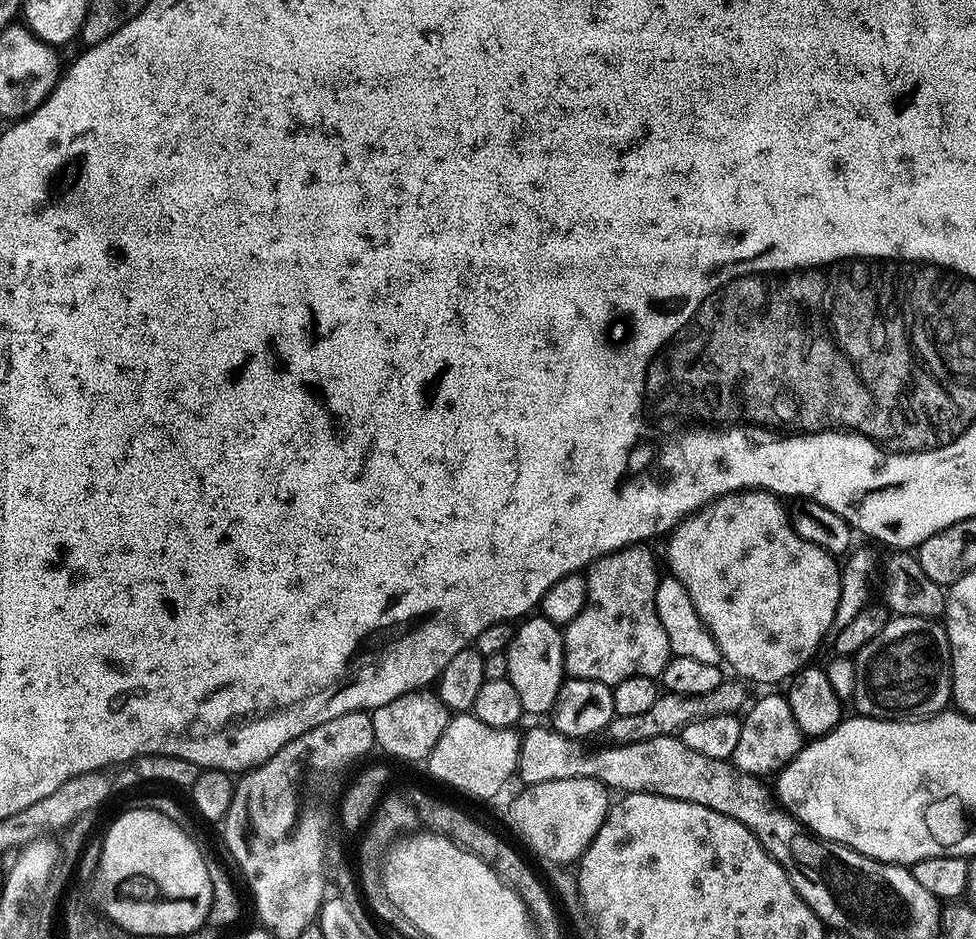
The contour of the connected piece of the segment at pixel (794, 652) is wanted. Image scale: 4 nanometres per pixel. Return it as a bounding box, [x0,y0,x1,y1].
[667,490,842,684]

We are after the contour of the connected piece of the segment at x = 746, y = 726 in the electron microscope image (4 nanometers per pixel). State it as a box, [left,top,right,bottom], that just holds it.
[731,695,802,778]

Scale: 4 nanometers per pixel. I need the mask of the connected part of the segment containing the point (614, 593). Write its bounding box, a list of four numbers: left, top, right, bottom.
[563,542,671,686]

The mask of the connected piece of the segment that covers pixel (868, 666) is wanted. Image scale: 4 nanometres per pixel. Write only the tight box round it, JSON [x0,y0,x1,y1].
[852,615,952,720]

